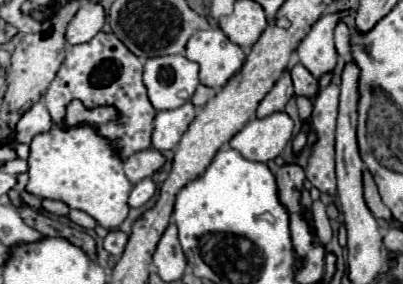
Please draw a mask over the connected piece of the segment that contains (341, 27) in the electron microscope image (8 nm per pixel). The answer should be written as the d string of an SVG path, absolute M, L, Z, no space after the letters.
M338 23L334 29L334 39L336 39L336 51L342 57L350 57L350 29L344 23Z

